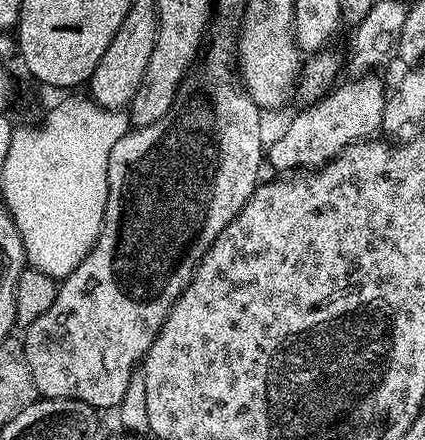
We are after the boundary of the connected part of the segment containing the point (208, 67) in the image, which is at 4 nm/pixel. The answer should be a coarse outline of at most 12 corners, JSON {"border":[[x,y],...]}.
{"border":[[214,23],[113,144],[103,232],[21,338],[44,398],[118,408],[260,185]]}

